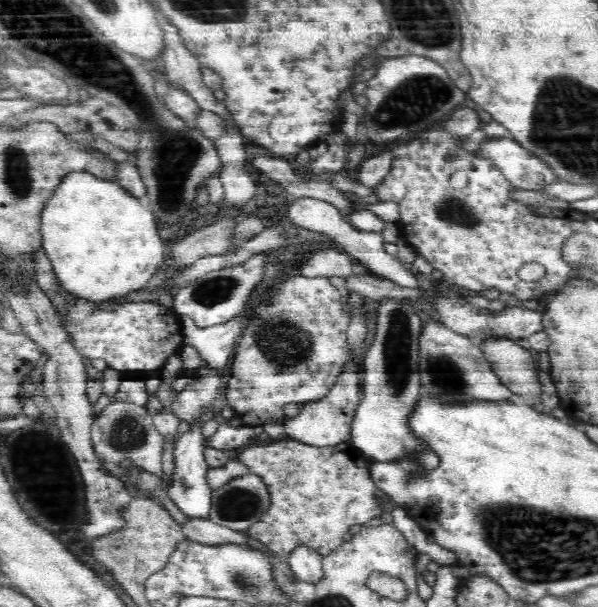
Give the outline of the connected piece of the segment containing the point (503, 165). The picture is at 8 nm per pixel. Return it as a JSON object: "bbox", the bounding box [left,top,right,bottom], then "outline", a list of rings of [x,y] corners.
{"bbox":[479,137,559,190],"outline":[[[510,137],[489,138],[481,143],[479,153],[496,162],[509,182],[525,190],[541,190],[555,184],[559,174],[532,150]]]}

